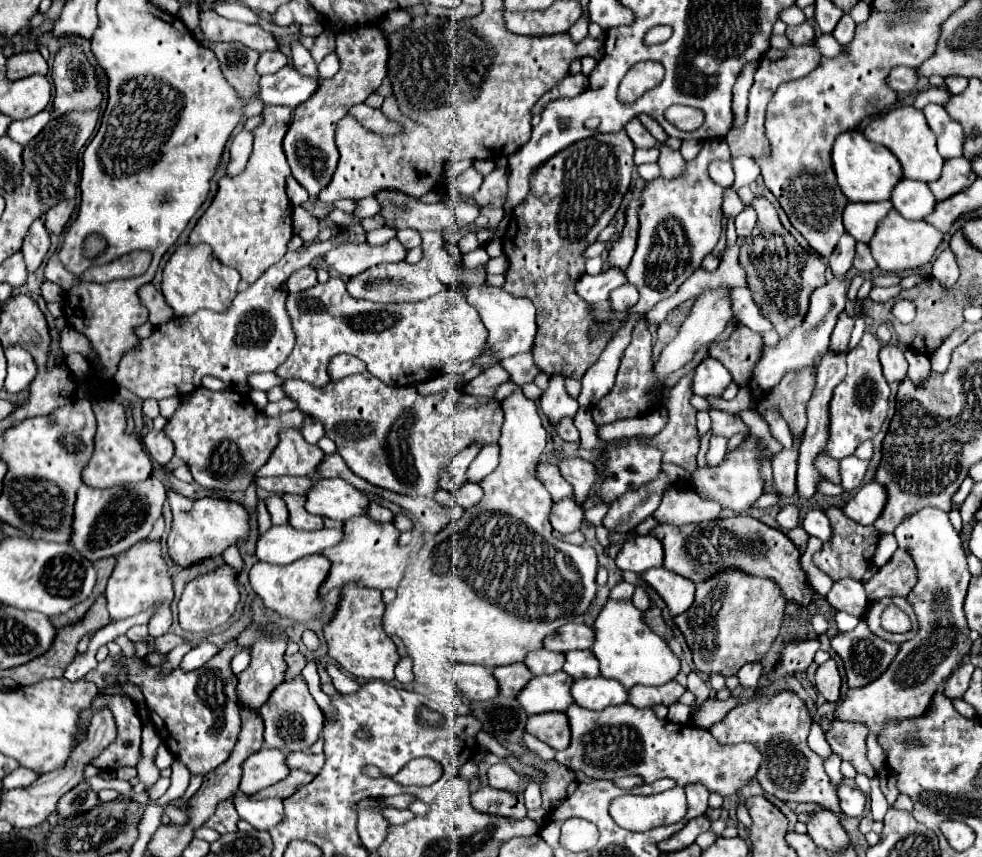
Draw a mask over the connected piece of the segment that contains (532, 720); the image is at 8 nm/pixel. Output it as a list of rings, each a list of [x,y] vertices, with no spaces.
[[[562,712],[534,714],[526,720],[526,732],[546,742],[554,750],[564,750],[570,744],[570,728],[568,718]]]

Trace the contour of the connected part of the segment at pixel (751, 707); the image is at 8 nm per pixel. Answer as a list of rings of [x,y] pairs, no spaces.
[[[738,685],[731,693],[739,700],[738,706],[732,708],[724,720],[716,722],[710,728],[712,736],[716,736],[720,744],[752,742],[760,748],[760,752],[764,752],[764,764],[760,764],[756,780],[768,794],[784,802],[794,800],[794,802],[824,804],[828,810],[840,816],[836,786],[826,776],[822,768],[822,758],[816,752],[812,752],[806,744],[812,718],[808,714],[804,700],[800,700],[794,692],[782,692],[774,698],[758,698],[758,700],[754,700],[754,694],[754,689]]]

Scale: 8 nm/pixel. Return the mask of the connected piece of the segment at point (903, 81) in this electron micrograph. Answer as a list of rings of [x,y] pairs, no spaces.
[[[896,66],[888,80],[886,80],[898,94],[908,94],[916,88],[918,82],[918,70],[916,68],[908,68],[908,66]]]

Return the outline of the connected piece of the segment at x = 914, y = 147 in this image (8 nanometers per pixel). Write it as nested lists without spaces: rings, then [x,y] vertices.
[[[896,106],[882,116],[874,116],[862,134],[868,140],[886,146],[900,160],[902,172],[906,178],[914,178],[914,180],[922,180],[922,182],[932,182],[932,180],[940,178],[944,158],[936,150],[936,138],[932,134],[932,130],[928,128],[924,114],[920,110],[916,110],[914,106]]]

